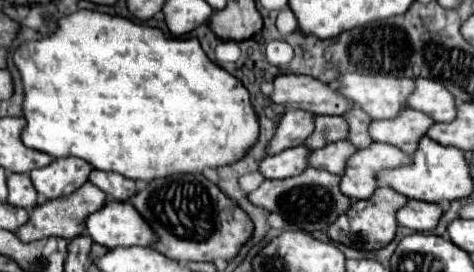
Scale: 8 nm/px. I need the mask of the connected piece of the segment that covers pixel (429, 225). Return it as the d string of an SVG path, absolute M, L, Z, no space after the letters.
M410 200L406 202L406 206L402 206L396 212L396 222L414 232L428 232L436 228L440 216L442 216L442 208L438 204Z

